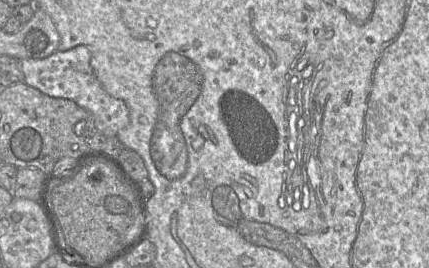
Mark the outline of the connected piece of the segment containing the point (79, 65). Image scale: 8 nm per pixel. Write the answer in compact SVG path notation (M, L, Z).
M78 45L67 51L56 51L43 59L19 60L24 82L51 97L67 98L91 112L96 132L107 138L116 137L129 124L129 109L121 99L108 94L91 68L91 53L86 46Z

